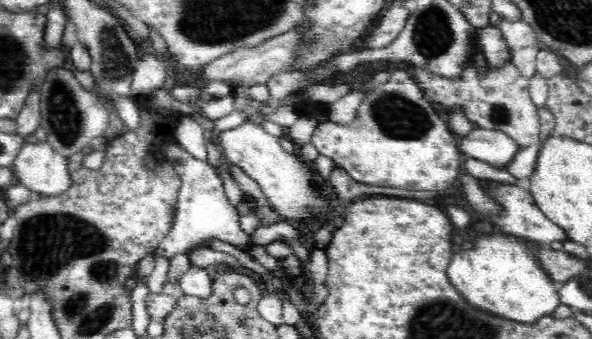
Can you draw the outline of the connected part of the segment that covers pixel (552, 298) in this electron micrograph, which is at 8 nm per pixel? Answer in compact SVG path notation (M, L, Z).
M489 234L477 236L471 249L463 250L452 257L447 271L450 286L458 291L458 294L467 300L467 304L478 307L487 313L494 313L512 319L519 323L535 323L543 315L550 315L556 307L561 304L559 298L557 282L551 282L547 273L539 266L534 258L533 245L538 245L537 249L549 247L553 250L564 248L563 242L552 241L549 244L530 242L528 239L510 234Z

